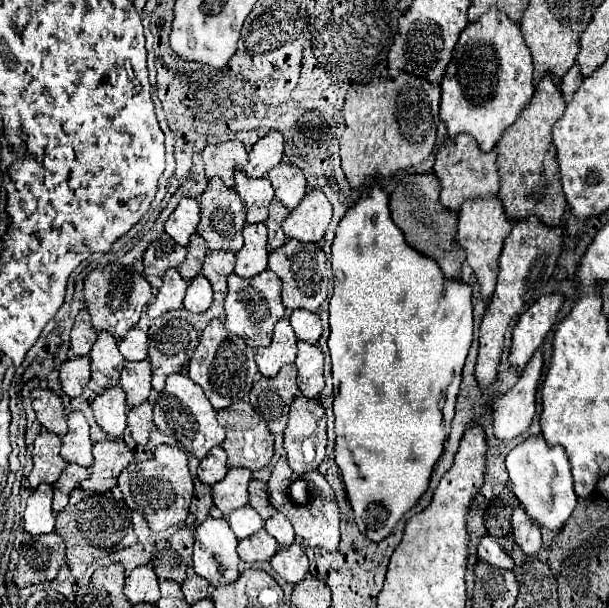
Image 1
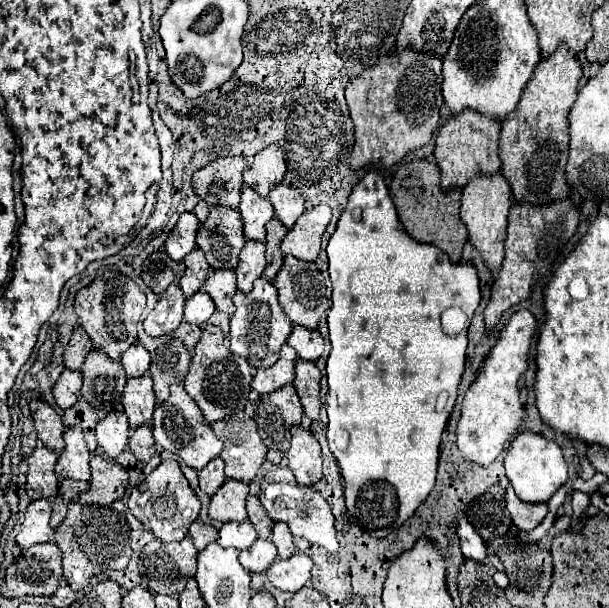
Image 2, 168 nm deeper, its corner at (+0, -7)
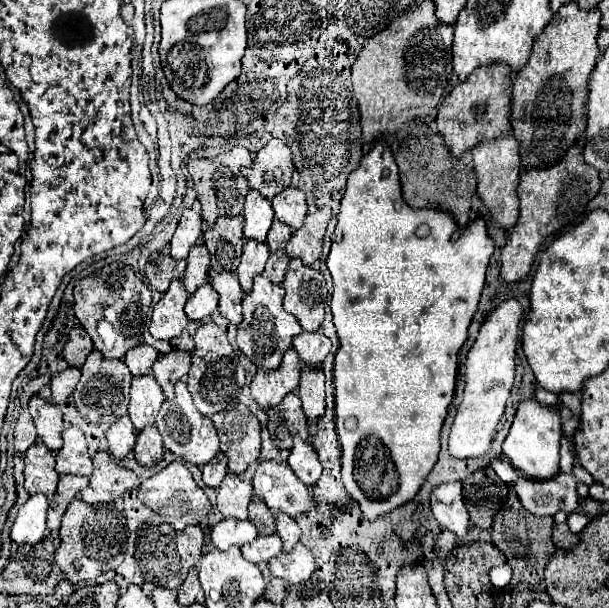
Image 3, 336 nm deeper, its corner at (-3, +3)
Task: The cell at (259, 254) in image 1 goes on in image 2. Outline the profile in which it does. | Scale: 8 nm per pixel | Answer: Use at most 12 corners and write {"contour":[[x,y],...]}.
{"contour":[[246,240],[240,252],[238,290],[250,292],[262,276],[266,244]]}

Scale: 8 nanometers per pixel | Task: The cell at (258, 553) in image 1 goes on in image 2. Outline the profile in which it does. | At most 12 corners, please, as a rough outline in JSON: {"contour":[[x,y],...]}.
{"contour":[[256,540],[240,552],[248,572],[264,572],[276,560],[270,540]]}

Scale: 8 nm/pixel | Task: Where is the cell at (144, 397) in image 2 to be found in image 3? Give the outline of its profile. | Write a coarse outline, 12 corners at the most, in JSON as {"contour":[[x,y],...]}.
{"contour":[[153,376],[133,378],[135,430],[155,422],[165,396]]}

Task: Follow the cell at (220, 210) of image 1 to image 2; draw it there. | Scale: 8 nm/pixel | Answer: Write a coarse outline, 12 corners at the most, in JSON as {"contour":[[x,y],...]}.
{"contour":[[210,208],[196,244],[216,268],[236,268],[246,238],[240,212]]}

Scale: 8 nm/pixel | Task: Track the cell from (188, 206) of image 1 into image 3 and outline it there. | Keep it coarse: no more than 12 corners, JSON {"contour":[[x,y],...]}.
{"contour":[[183,210],[171,238],[171,258],[187,258],[201,236],[201,214]]}

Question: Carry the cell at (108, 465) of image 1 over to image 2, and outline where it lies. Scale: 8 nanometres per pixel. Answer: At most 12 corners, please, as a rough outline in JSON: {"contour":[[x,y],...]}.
{"contour":[[94,456],[82,504],[112,504],[128,488],[128,472]]}

